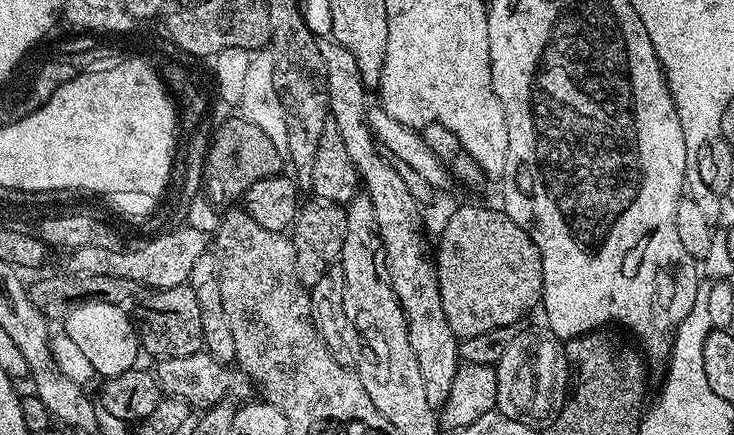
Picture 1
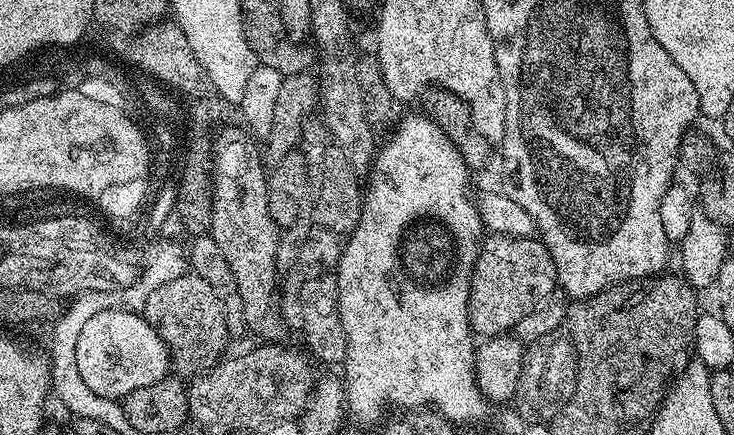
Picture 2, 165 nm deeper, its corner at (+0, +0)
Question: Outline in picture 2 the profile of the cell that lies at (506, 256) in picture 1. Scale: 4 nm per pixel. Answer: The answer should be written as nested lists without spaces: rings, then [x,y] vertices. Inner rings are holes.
[[[489,235],[480,245],[472,271],[468,325],[477,337],[502,336],[515,329],[518,318],[557,287],[556,267],[544,241],[532,236]]]

